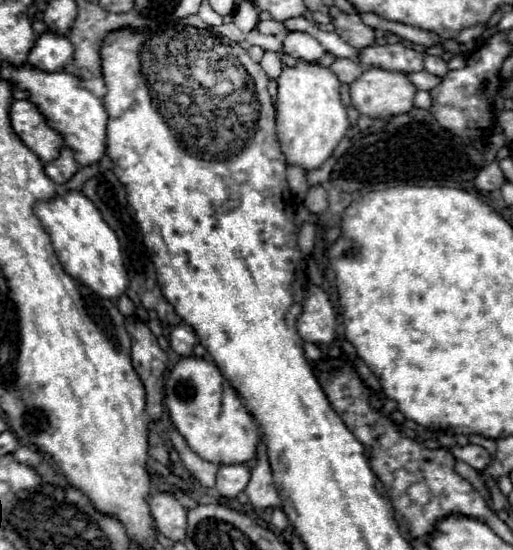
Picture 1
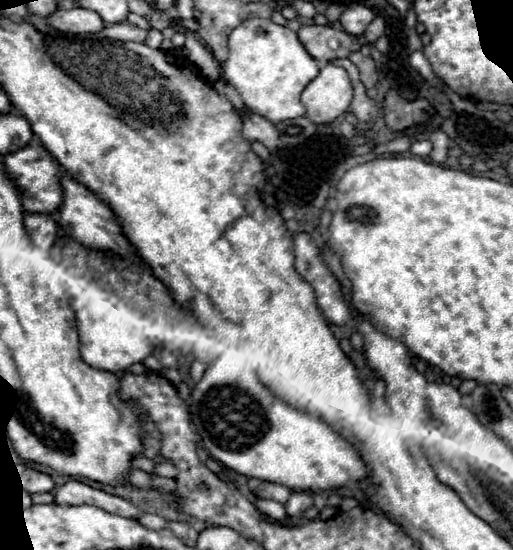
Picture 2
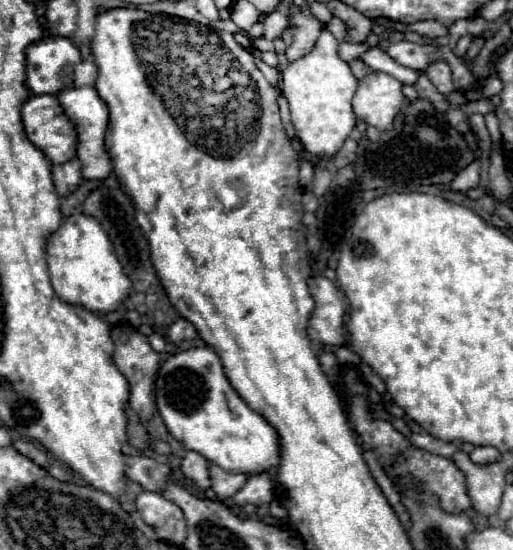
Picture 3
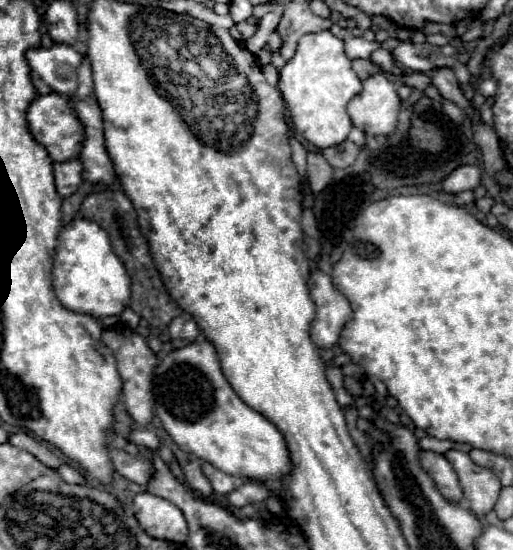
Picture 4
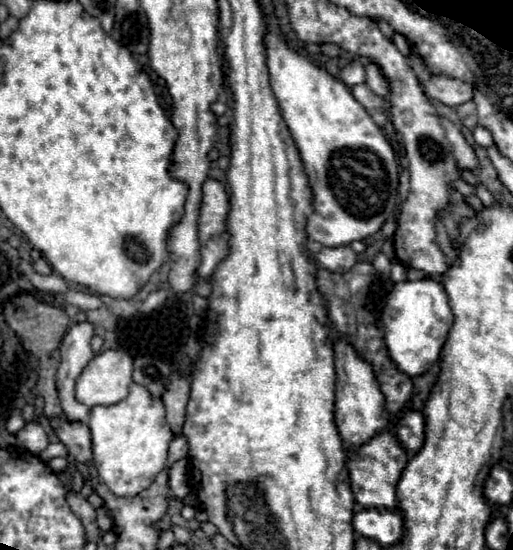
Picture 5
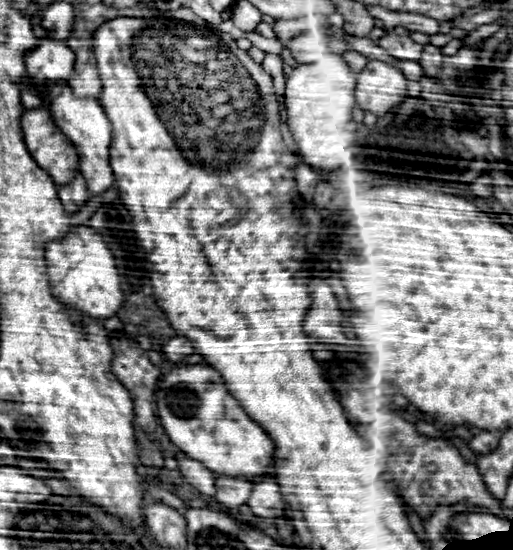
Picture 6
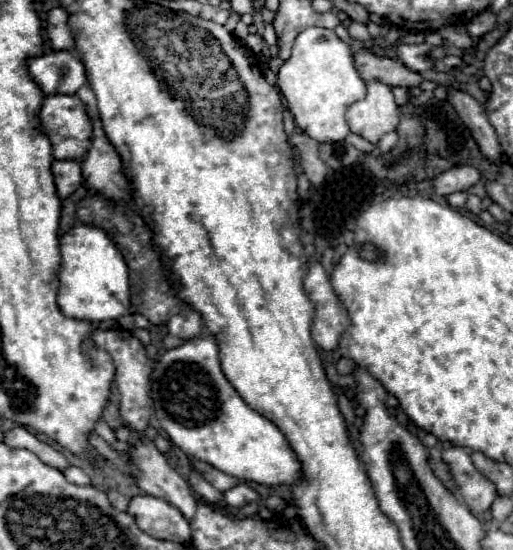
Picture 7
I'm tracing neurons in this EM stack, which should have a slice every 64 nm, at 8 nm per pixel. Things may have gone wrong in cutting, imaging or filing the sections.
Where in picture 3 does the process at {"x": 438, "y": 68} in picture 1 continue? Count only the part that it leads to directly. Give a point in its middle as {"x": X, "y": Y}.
{"x": 440, "y": 74}

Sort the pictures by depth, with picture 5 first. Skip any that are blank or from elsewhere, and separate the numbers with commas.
5, 2, 7, 4, 3, 6, 1

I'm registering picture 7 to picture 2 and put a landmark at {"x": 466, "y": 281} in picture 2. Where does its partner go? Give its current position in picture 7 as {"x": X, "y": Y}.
{"x": 463, "y": 343}

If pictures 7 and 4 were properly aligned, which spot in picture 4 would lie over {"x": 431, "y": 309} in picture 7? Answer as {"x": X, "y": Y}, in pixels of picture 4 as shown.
{"x": 431, "y": 309}

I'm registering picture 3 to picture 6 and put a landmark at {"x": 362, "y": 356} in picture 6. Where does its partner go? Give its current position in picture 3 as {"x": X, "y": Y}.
{"x": 359, "y": 357}

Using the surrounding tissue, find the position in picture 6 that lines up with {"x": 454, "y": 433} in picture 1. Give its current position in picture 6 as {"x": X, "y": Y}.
{"x": 459, "y": 421}

